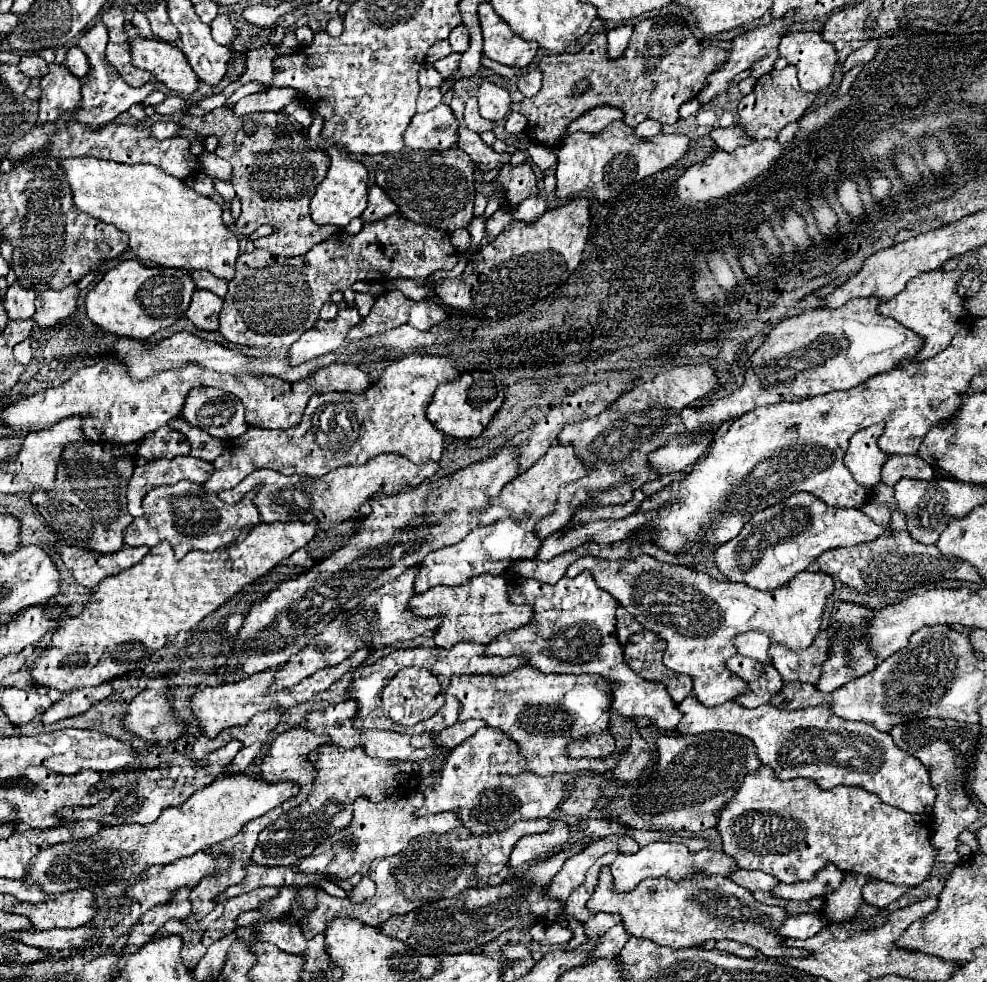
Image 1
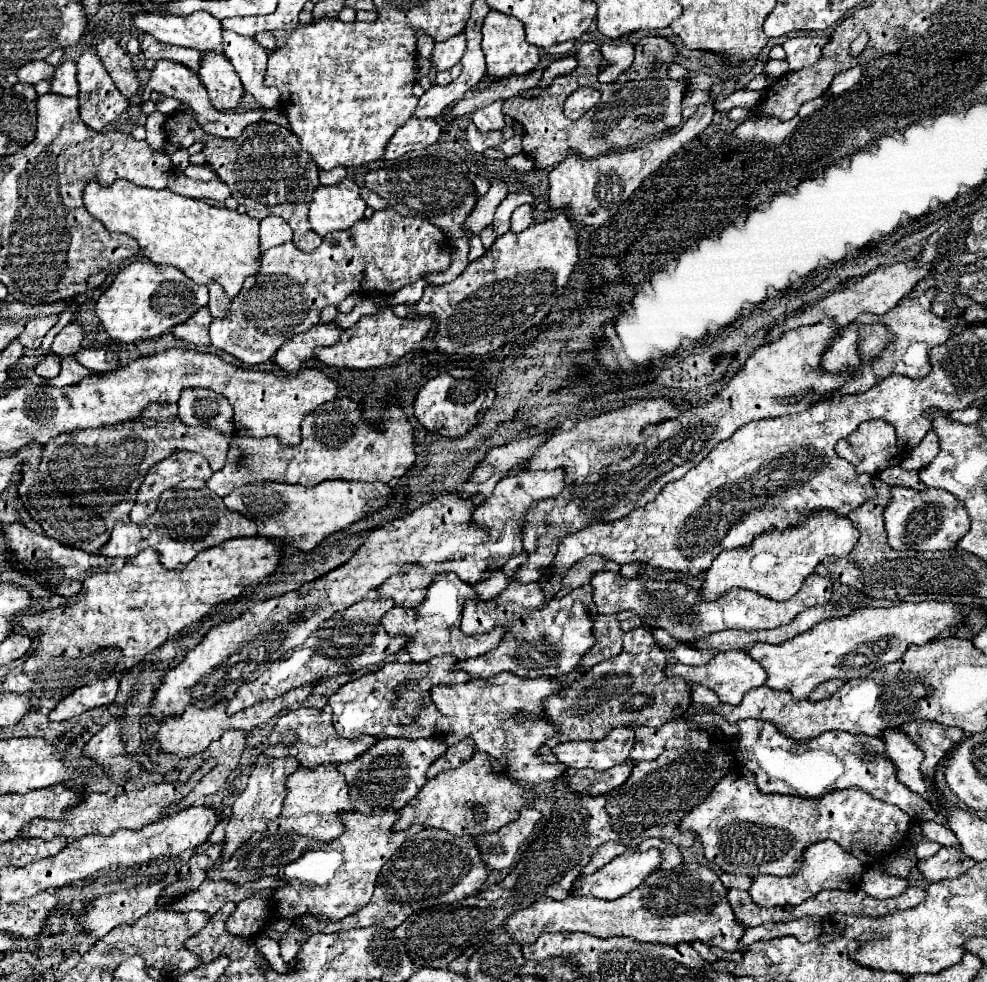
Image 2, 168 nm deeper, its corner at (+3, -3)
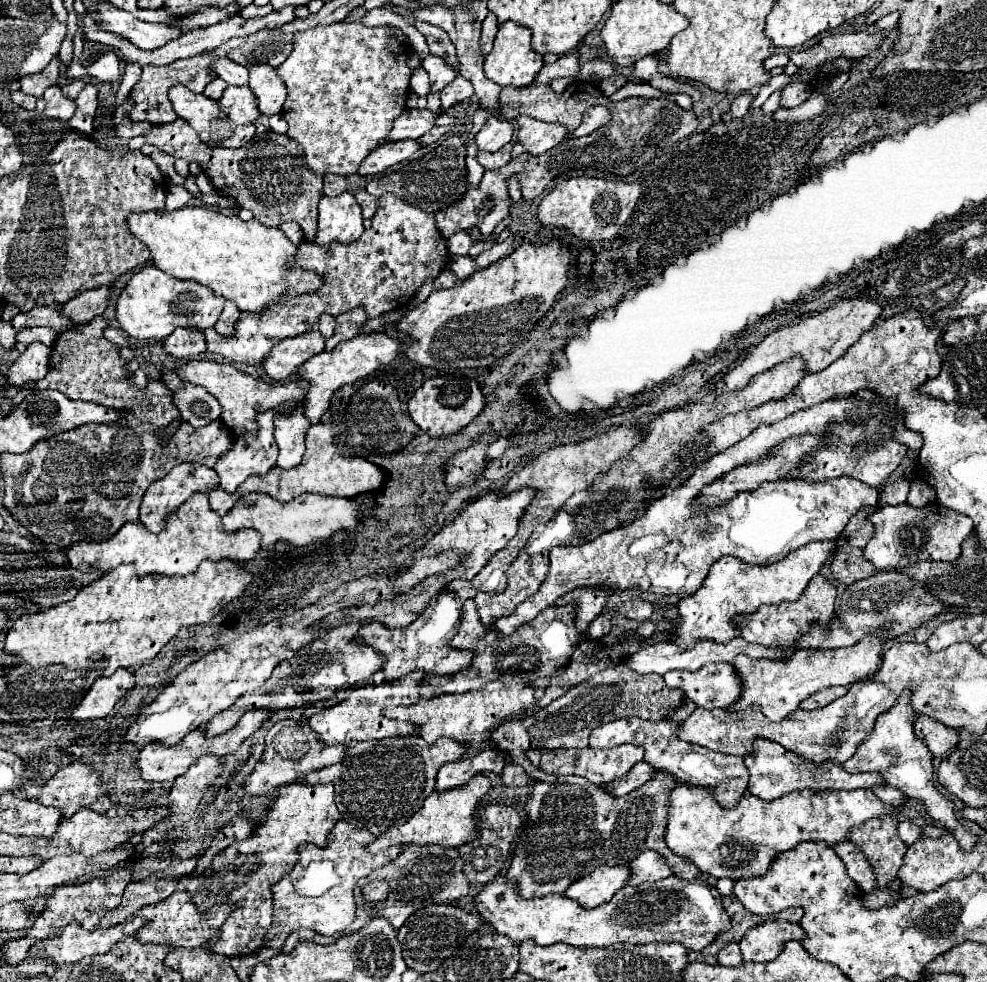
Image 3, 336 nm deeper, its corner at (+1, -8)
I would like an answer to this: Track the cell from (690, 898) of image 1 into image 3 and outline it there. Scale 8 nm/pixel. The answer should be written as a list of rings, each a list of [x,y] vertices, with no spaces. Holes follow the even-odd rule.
[[[498,875],[476,897],[478,913],[514,943],[532,939],[536,945],[568,943],[580,947],[604,947],[612,943],[682,943],[688,949],[704,949],[720,933],[730,929],[730,917],[722,907],[722,895],[702,879],[686,881],[676,875],[638,887],[624,887],[610,903],[584,909],[580,903],[564,895],[546,895],[538,899],[522,899],[514,883]]]

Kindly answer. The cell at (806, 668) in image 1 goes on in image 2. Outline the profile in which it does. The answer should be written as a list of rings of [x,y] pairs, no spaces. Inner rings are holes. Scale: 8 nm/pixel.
[[[904,602],[890,608],[862,608],[838,620],[820,622],[810,632],[788,640],[786,644],[754,644],[748,654],[766,670],[766,686],[786,690],[794,700],[806,700],[810,692],[832,678],[862,678],[872,670],[896,662],[910,644],[926,644],[944,636],[948,628],[962,624],[964,608],[944,602]]]

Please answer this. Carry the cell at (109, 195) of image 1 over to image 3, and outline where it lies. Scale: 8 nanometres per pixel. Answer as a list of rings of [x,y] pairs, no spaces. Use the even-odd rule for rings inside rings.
[[[182,207],[176,211],[162,209],[130,213],[126,223],[130,227],[130,233],[150,249],[152,261],[160,271],[176,279],[192,279],[204,287],[210,287],[224,299],[234,301],[240,311],[262,311],[266,305],[276,303],[284,295],[310,293],[312,289],[322,285],[322,279],[316,273],[302,271],[292,265],[296,245],[292,245],[280,229],[262,225],[256,219],[242,221],[238,215],[228,217],[204,207]]]

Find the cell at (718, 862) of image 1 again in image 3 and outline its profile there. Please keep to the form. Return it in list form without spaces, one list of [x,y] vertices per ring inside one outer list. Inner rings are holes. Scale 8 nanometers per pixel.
[[[614,865],[614,867],[598,867],[586,877],[574,881],[570,889],[566,889],[566,897],[578,901],[586,909],[596,907],[600,903],[610,901],[618,889],[628,885],[632,871],[630,867],[624,865]]]

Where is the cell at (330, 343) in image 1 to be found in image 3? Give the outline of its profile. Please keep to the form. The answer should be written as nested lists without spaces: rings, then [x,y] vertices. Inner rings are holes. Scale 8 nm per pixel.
[[[314,327],[298,337],[280,341],[264,361],[266,373],[274,381],[284,381],[298,371],[298,367],[316,353],[324,351],[324,337]]]

